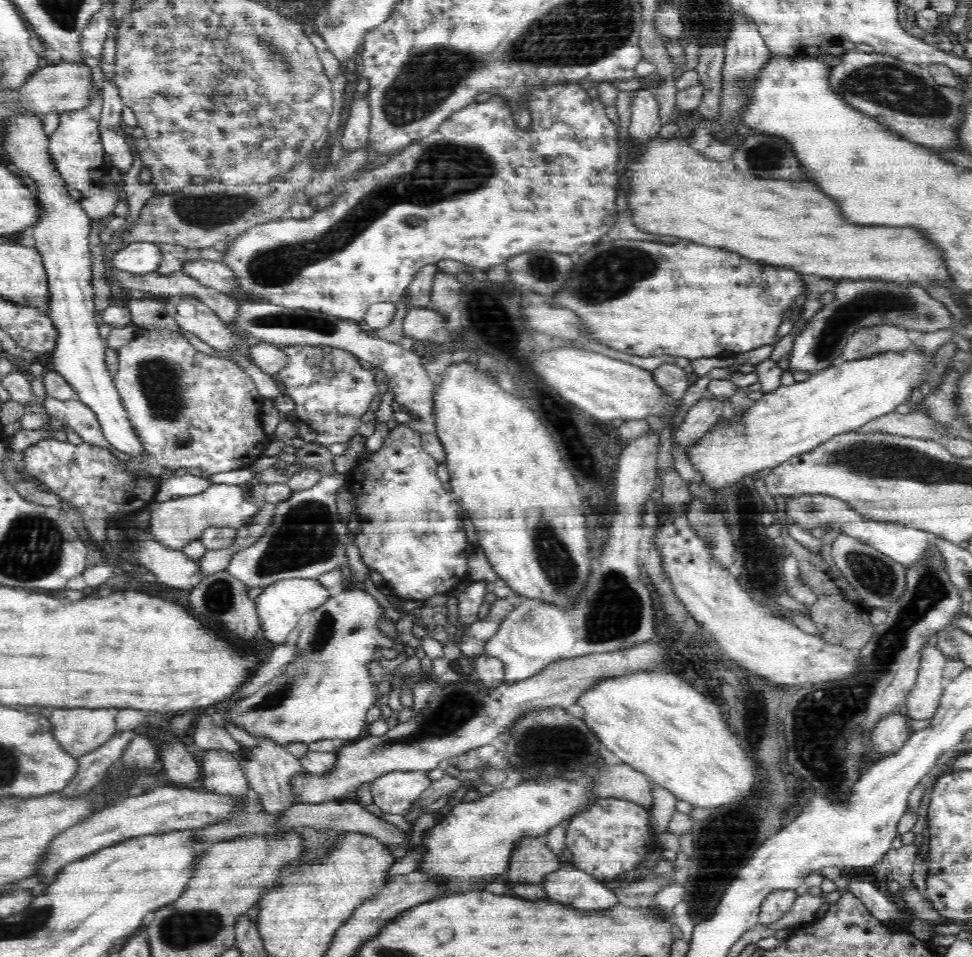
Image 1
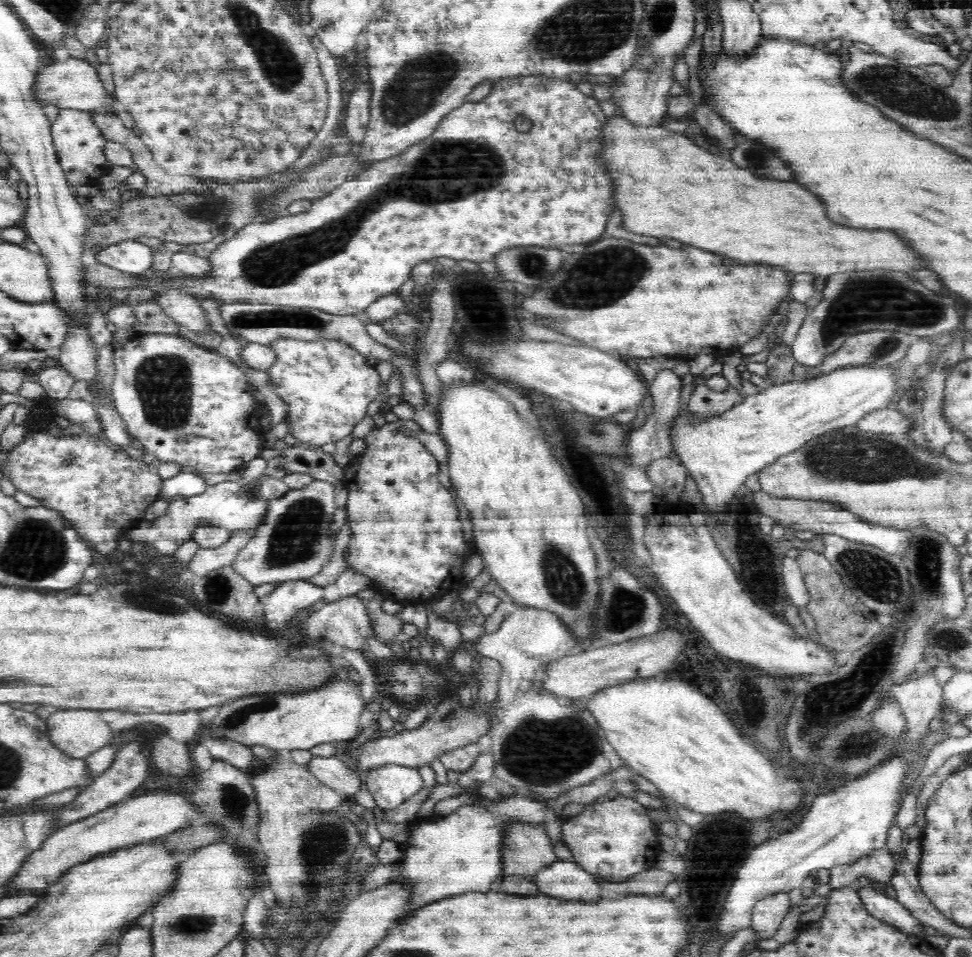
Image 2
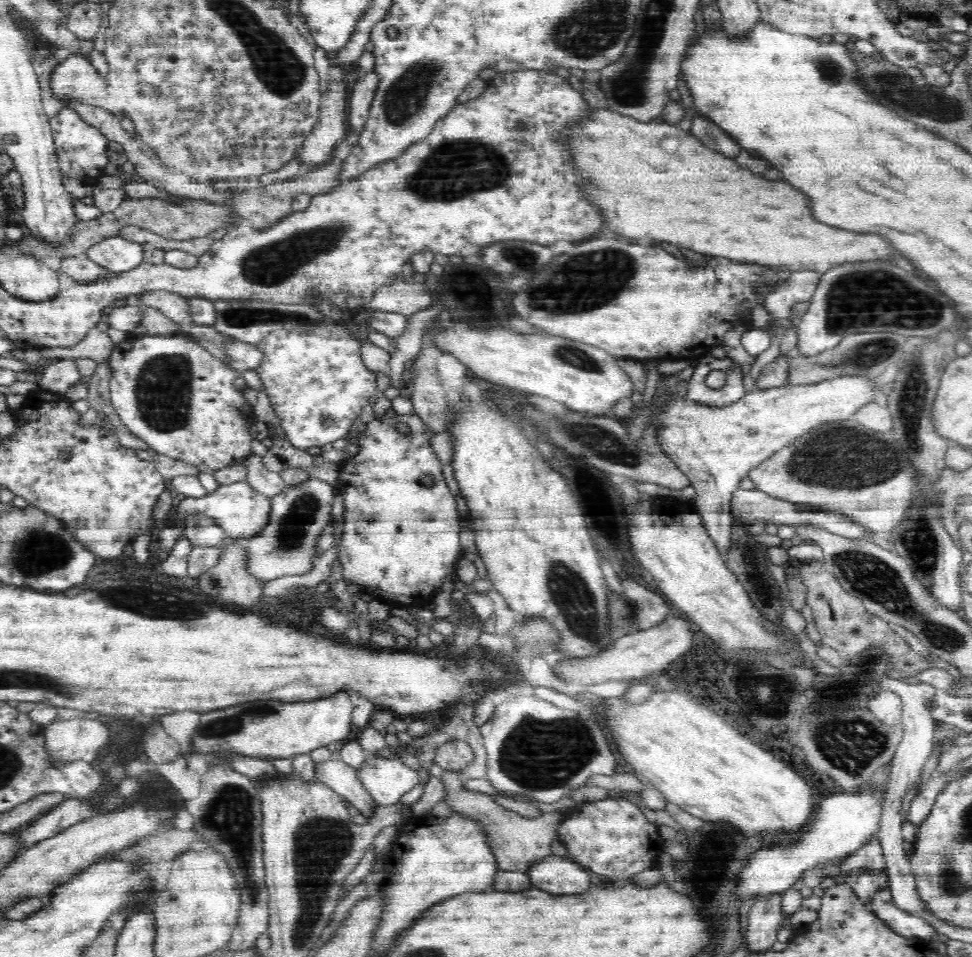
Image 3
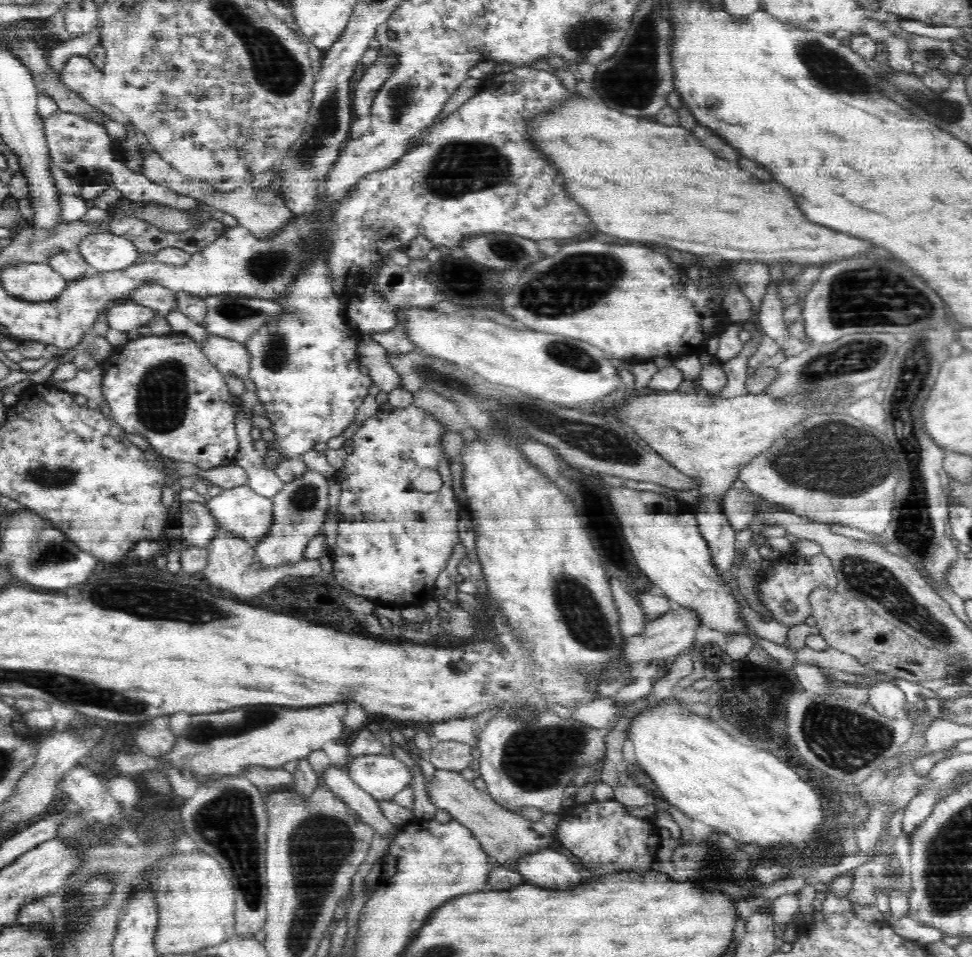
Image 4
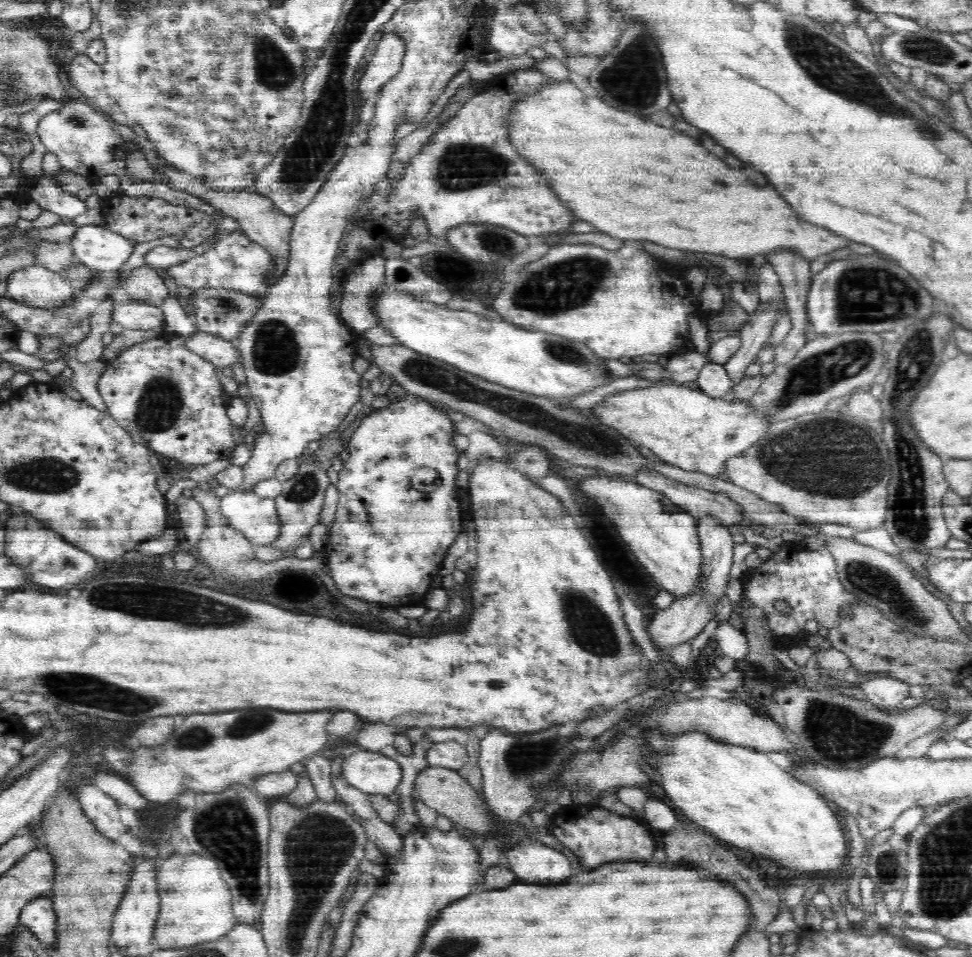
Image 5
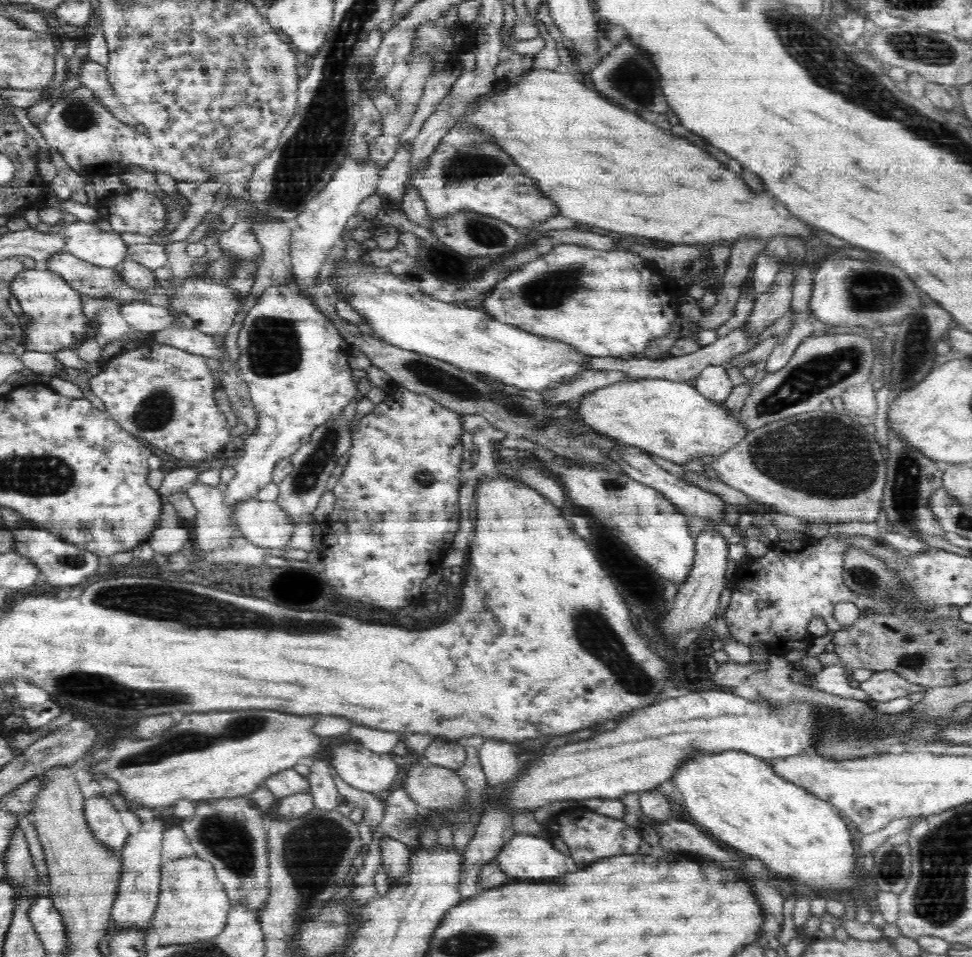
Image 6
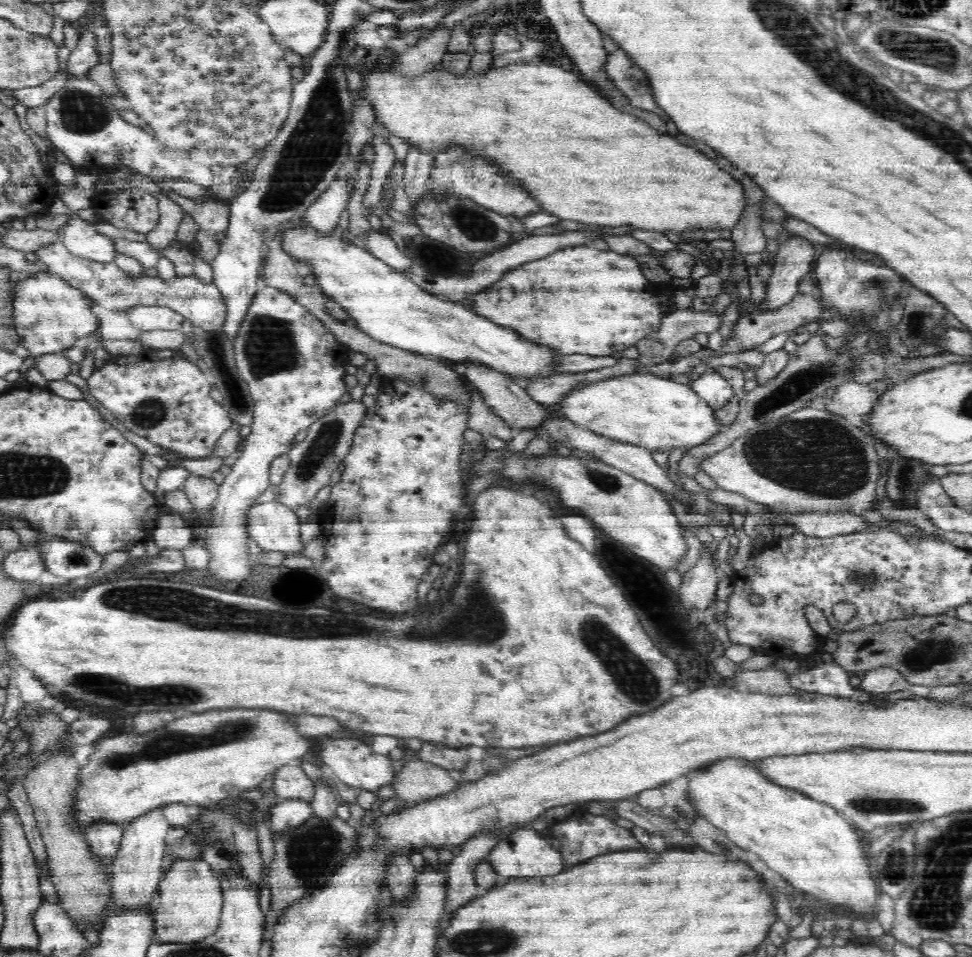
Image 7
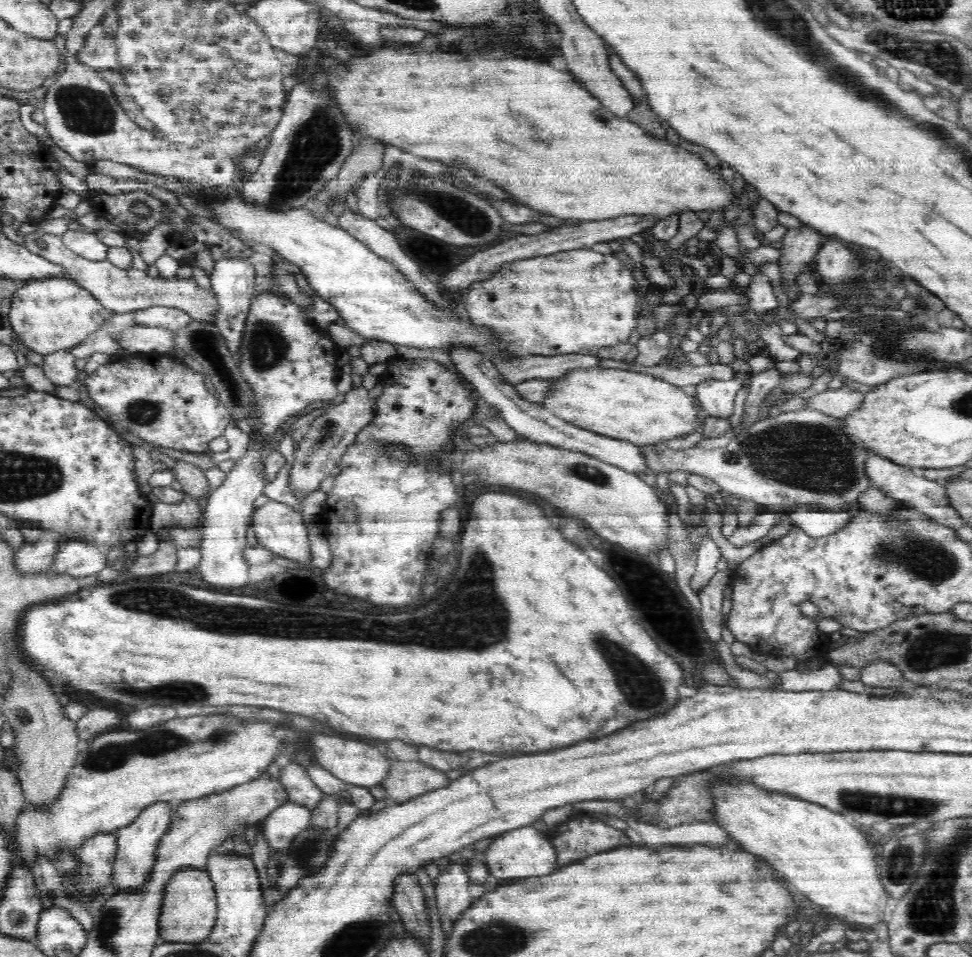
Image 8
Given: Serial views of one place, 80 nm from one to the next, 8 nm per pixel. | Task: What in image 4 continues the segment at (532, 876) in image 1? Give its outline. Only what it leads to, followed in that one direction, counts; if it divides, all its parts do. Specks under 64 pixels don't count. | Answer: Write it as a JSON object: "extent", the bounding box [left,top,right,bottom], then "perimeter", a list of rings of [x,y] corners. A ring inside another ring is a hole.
{"extent":[426,769,560,867],"perimeter":[[[436,769],[434,778],[426,780],[426,792],[436,808],[449,812],[451,818],[470,829],[480,846],[489,854],[493,866],[514,867],[522,854],[546,850],[556,840],[556,826],[560,822],[560,814],[546,813],[537,821],[524,819],[492,800],[485,791],[474,787],[472,781],[466,780],[459,771]]]}

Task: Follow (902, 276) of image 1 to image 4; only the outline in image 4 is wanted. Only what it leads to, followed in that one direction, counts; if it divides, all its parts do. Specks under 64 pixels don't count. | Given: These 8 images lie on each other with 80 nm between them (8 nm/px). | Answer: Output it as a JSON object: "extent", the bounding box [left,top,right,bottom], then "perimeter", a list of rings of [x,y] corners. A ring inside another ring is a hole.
{"extent":[530,91,874,267],"perimeter":[[[577,91],[570,92],[570,96],[574,98],[566,98],[568,104],[552,114],[546,114],[542,118],[531,119],[530,130],[532,130],[532,138],[534,142],[540,146],[540,152],[544,152],[548,156],[548,160],[560,170],[562,178],[566,180],[566,192],[584,208],[588,210],[590,218],[594,220],[598,232],[606,235],[616,236],[616,238],[626,238],[626,240],[634,240],[638,243],[640,240],[648,240],[648,242],[656,242],[656,244],[664,244],[664,246],[657,246],[668,249],[675,249],[677,251],[684,251],[703,257],[706,255],[714,255],[722,260],[728,261],[757,261],[766,263],[774,267],[775,264],[794,263],[802,265],[822,264],[826,262],[834,263],[842,258],[852,258],[856,254],[868,254],[874,244],[872,242],[862,242],[860,238],[850,238],[848,234],[838,234],[830,228],[818,226],[814,222],[808,222],[808,218],[802,214],[802,210],[798,210],[798,204],[794,202],[794,198],[790,198],[790,190],[786,190],[784,186],[778,186],[776,182],[758,182],[756,178],[750,176],[750,172],[744,172],[742,168],[738,168],[738,164],[722,160],[718,156],[714,156],[708,148],[705,148],[690,130],[680,126],[665,126],[660,122],[656,122],[651,118],[635,118],[629,115],[622,114],[616,110],[612,110],[599,98],[586,99],[581,97]]]}

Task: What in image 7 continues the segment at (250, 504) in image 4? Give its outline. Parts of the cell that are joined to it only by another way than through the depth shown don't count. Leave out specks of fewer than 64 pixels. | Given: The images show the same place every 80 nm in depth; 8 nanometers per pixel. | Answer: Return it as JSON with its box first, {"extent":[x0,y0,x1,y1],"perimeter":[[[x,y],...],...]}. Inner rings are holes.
{"extent":[247,501,305,556],"perimeter":[[[278,501],[254,503],[248,512],[247,535],[263,550],[301,556],[305,547],[300,542],[300,520],[296,511]]]}

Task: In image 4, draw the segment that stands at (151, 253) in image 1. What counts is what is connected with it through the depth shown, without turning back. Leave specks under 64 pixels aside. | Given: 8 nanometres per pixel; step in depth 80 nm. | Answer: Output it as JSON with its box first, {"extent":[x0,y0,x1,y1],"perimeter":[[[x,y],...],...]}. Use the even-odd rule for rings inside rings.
{"extent":[78,231,140,272],"perimeter":[[[95,231],[78,242],[79,254],[93,272],[124,270],[133,266],[140,257],[130,239],[114,232]]]}

